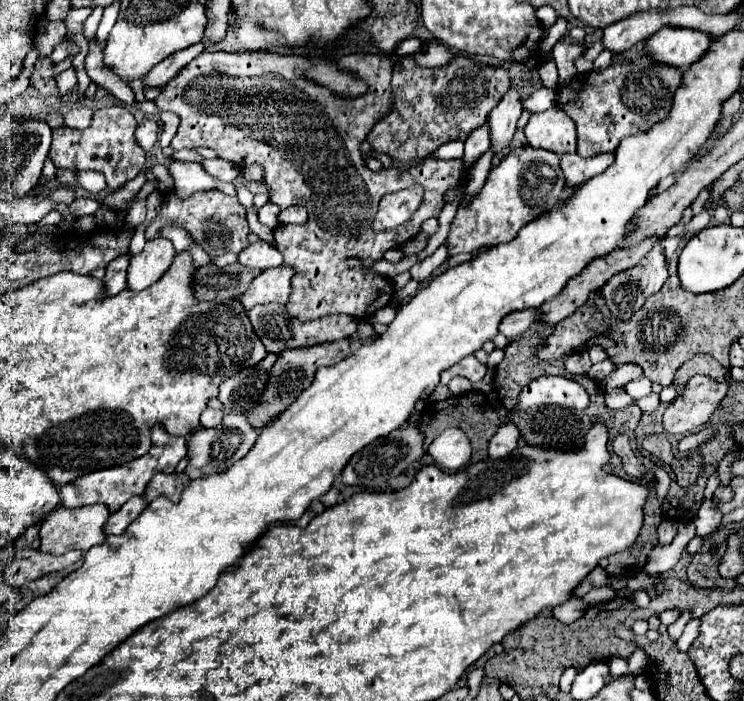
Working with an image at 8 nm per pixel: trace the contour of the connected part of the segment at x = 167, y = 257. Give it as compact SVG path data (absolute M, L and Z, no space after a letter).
M153 239L145 243L145 249L129 259L127 289L143 291L153 285L173 263L175 249L169 239Z

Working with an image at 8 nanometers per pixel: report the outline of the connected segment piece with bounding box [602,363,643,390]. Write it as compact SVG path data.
M627 363L617 367L613 372L607 375L602 384L605 389L624 387L631 381L638 380L643 376L642 369L634 363Z

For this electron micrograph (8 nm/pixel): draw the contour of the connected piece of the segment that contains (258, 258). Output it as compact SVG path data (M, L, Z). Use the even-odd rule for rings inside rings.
M257 241L257 243L249 245L243 253L239 253L237 263L265 271L269 267L279 267L283 263L283 255L279 255L279 251L275 247L271 247L269 243Z

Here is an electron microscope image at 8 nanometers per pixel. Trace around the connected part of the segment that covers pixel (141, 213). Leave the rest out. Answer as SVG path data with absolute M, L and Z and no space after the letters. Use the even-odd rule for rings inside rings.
M145 199L136 201L128 210L127 221L131 226L137 227L145 221L146 214Z

